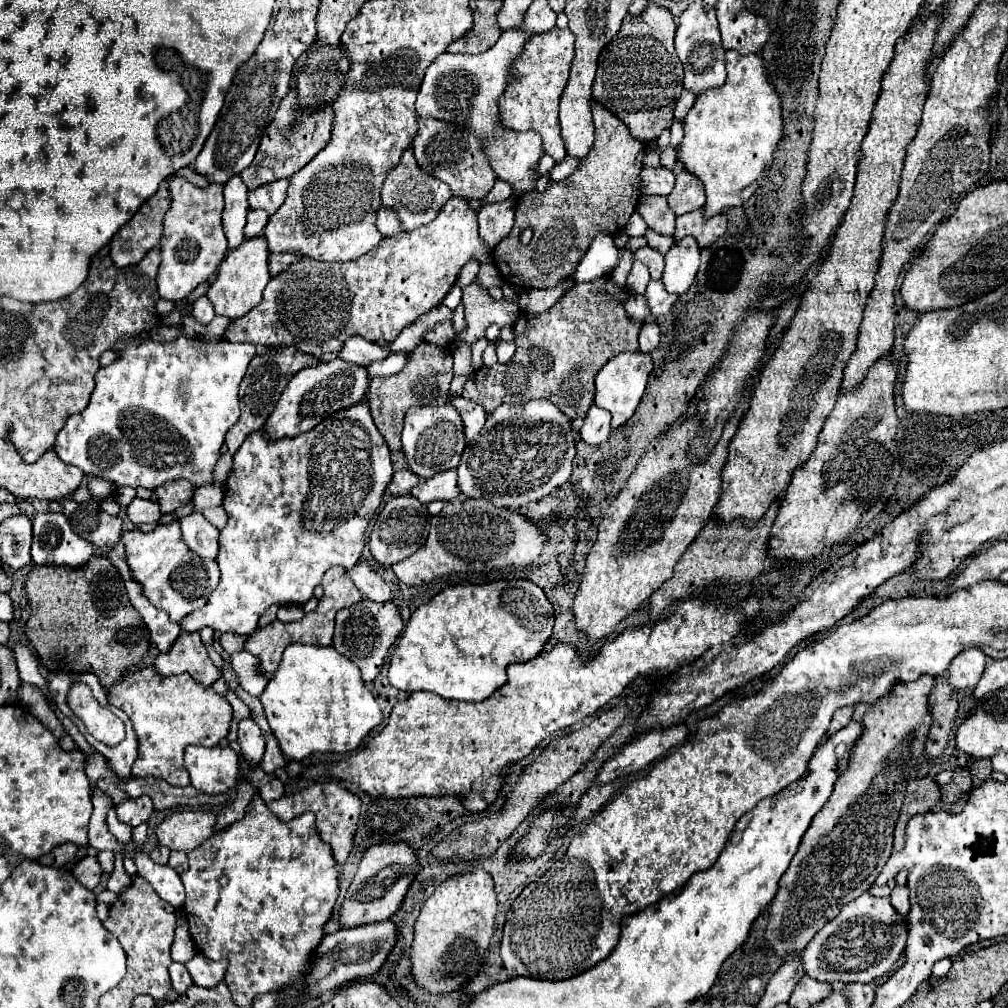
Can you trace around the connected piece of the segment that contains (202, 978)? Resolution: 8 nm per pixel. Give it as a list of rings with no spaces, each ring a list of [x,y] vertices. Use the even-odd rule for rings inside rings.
[[[195,955],[185,963],[185,967],[189,969],[195,985],[217,987],[227,971],[227,961],[211,961],[205,955]]]

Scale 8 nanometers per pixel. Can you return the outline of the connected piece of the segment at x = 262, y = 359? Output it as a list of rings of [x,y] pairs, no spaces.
[[[275,347],[275,349],[269,349],[265,353],[257,353],[249,367],[247,367],[247,373],[245,373],[245,379],[241,381],[241,387],[239,387],[239,397],[241,397],[241,417],[239,421],[229,429],[227,433],[227,439],[225,439],[225,445],[229,447],[231,453],[235,453],[239,449],[239,445],[245,441],[245,437],[251,433],[251,431],[259,431],[267,417],[271,415],[275,403],[279,401],[285,385],[291,381],[291,377],[305,369],[305,367],[313,367],[313,365],[319,365],[321,359],[319,357],[313,357],[309,353],[303,353],[303,351],[297,351],[295,347]]]

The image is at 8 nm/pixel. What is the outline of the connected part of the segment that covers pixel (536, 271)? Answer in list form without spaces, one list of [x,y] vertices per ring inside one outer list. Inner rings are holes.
[[[593,103],[593,121],[595,143],[589,155],[581,159],[579,169],[565,181],[549,183],[541,195],[521,195],[515,207],[515,225],[511,233],[491,253],[503,279],[513,287],[527,291],[559,285],[577,269],[599,233],[621,233],[631,213],[637,209],[641,197],[639,171],[643,169],[645,145],[631,137],[625,123],[597,103]],[[525,229],[533,231],[533,239],[527,245],[519,239]]]

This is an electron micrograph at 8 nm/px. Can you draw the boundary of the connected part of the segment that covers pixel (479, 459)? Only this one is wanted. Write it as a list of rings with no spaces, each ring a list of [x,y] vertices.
[[[529,401],[523,405],[507,405],[495,409],[487,417],[485,427],[479,431],[477,439],[469,443],[461,455],[457,467],[459,491],[469,499],[489,499],[495,507],[523,509],[527,503],[539,501],[541,497],[553,493],[571,477],[571,461],[575,457],[575,433],[571,431],[571,421],[549,401]]]

